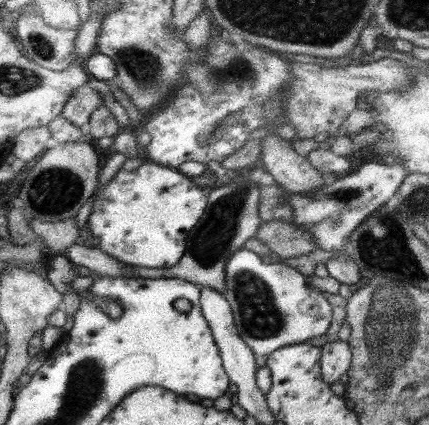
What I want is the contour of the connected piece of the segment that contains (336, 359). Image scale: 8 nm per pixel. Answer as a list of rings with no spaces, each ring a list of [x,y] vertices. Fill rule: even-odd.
[[[340,339],[336,342],[326,342],[321,347],[321,374],[322,379],[331,385],[339,380],[351,366],[352,353],[348,342]]]

